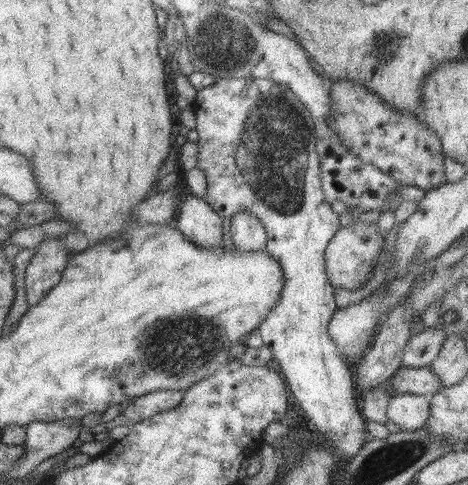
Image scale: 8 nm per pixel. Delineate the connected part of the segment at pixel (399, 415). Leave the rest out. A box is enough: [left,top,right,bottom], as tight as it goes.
[387,393,430,431]

